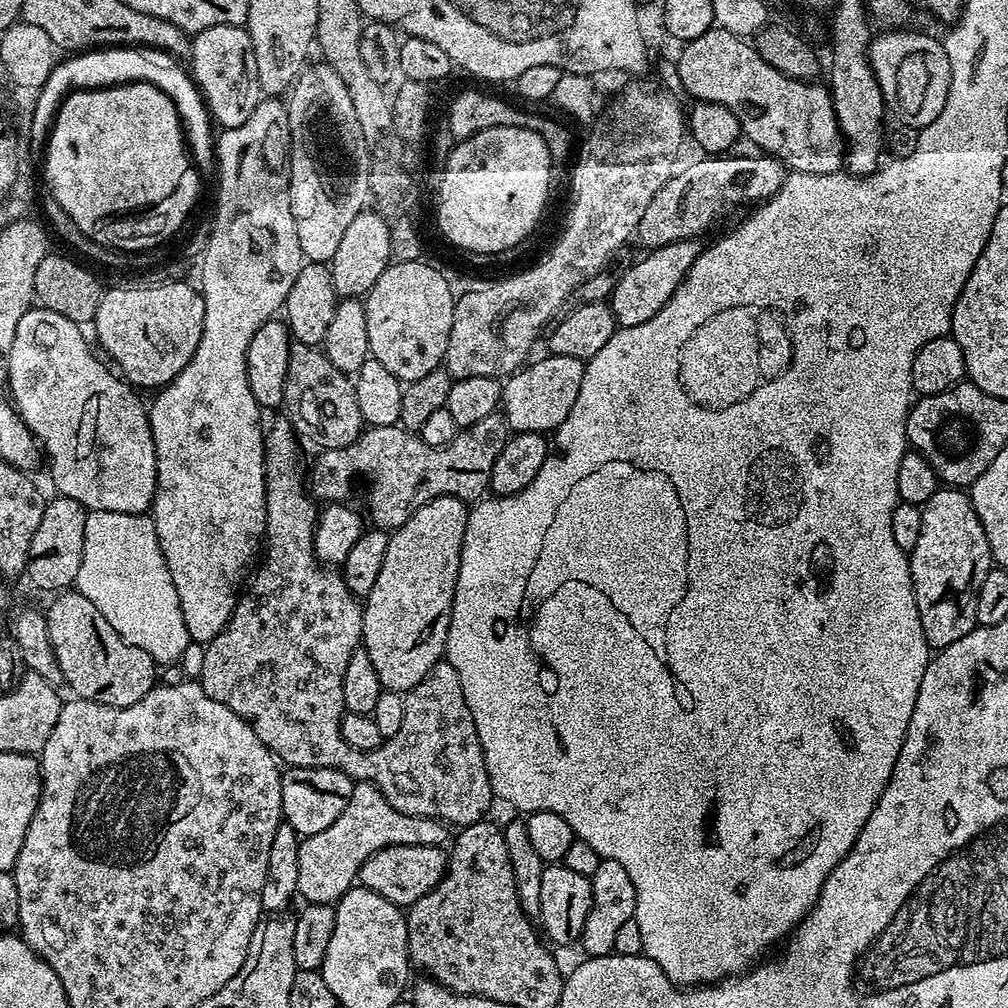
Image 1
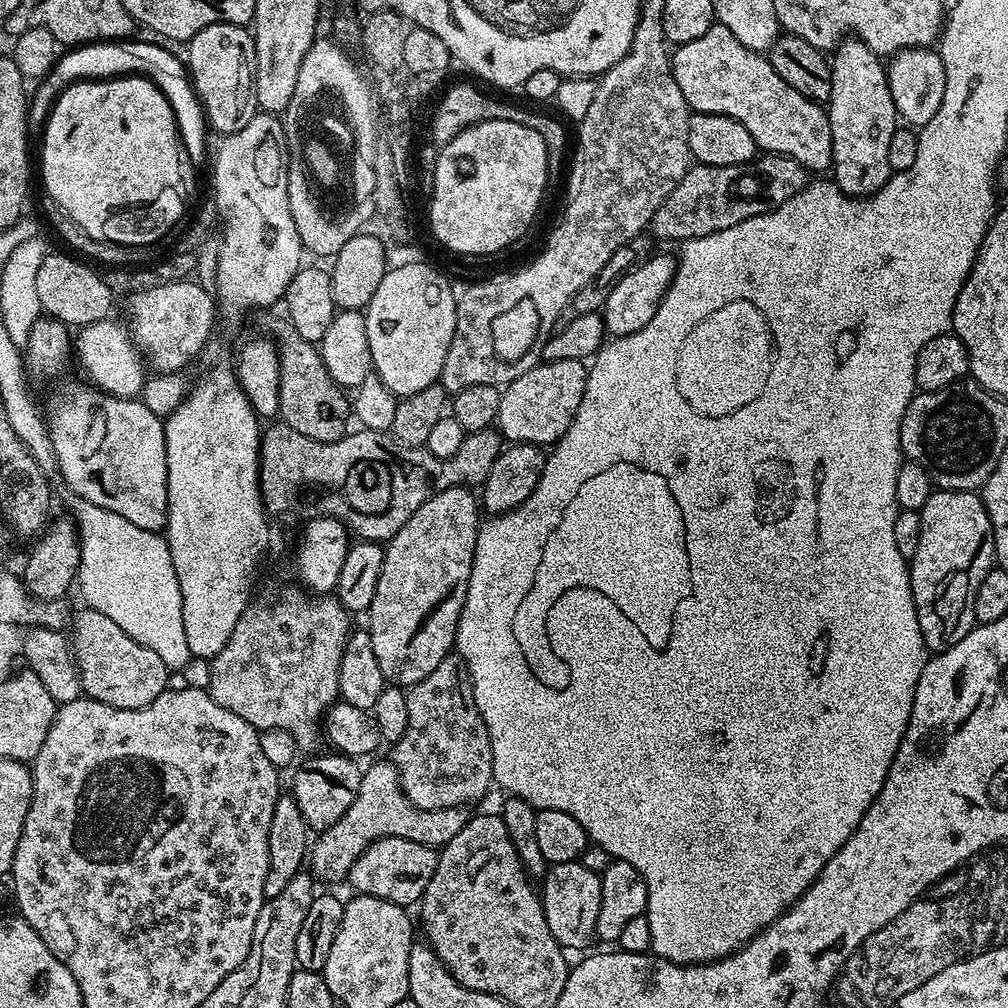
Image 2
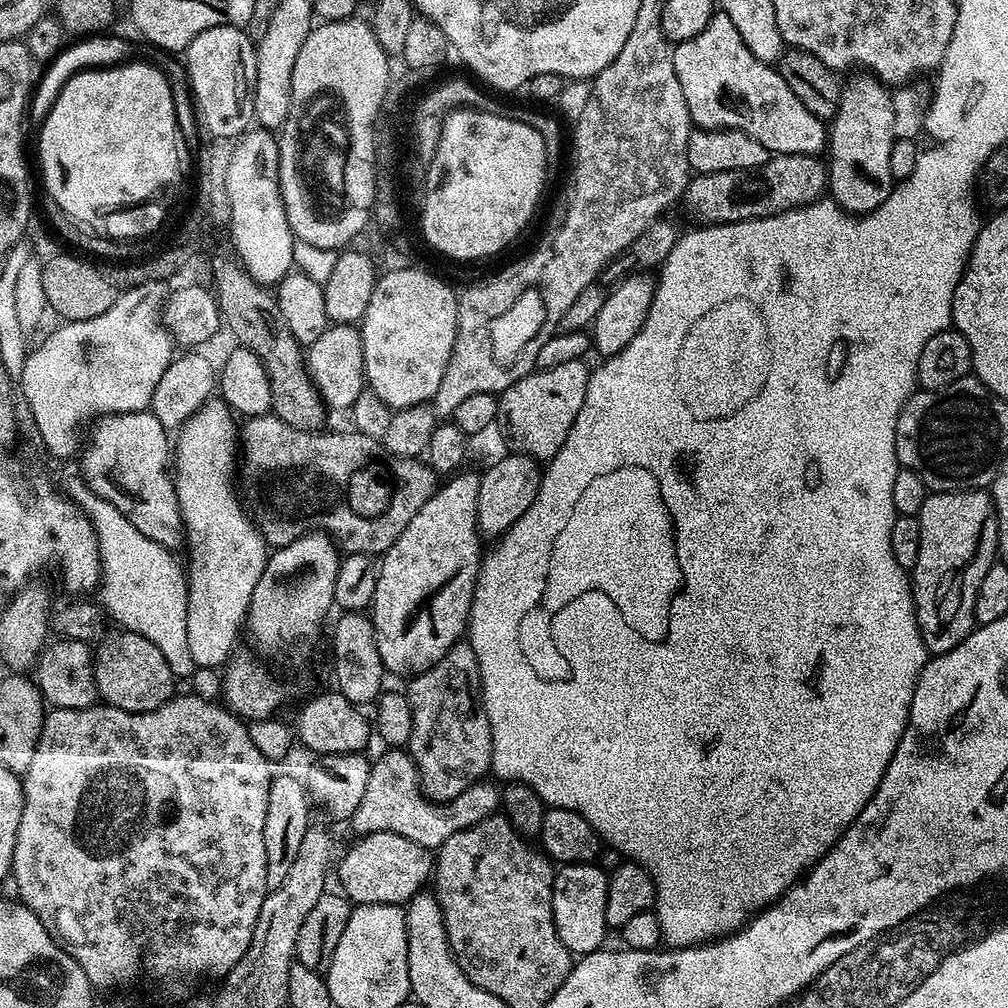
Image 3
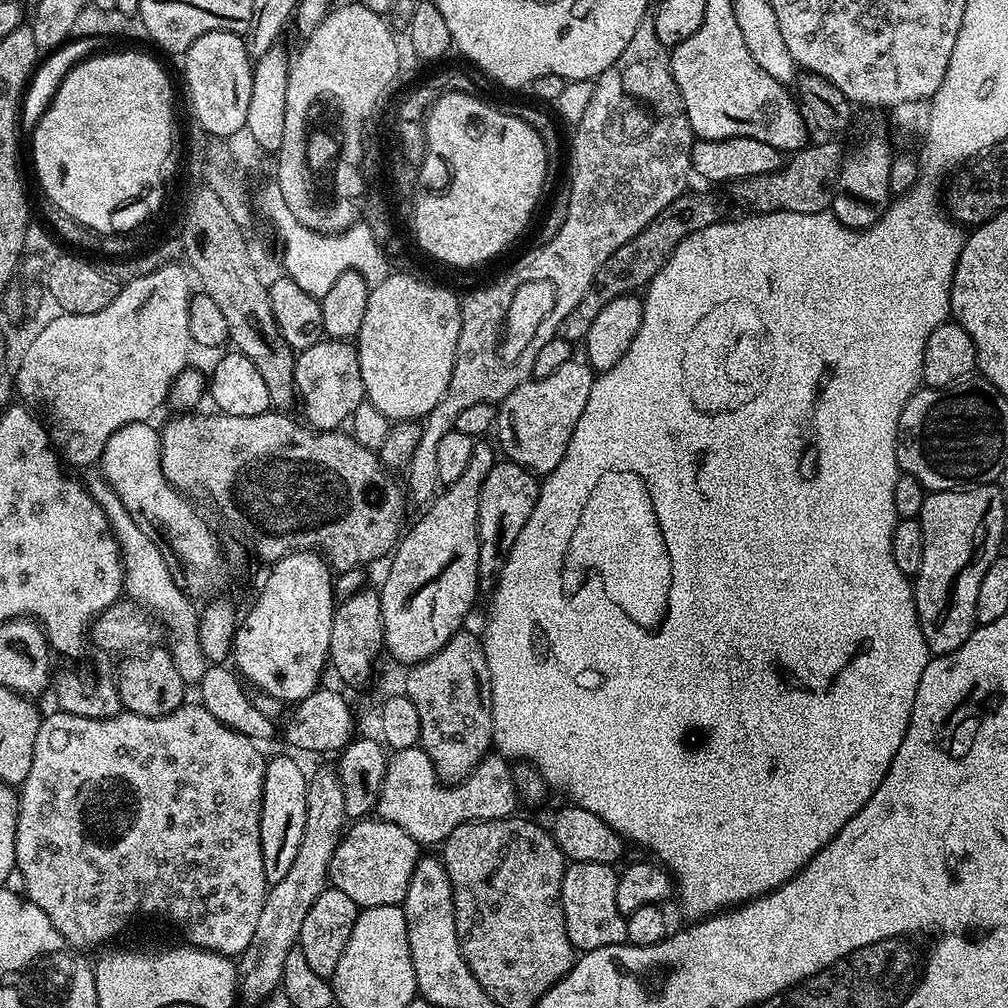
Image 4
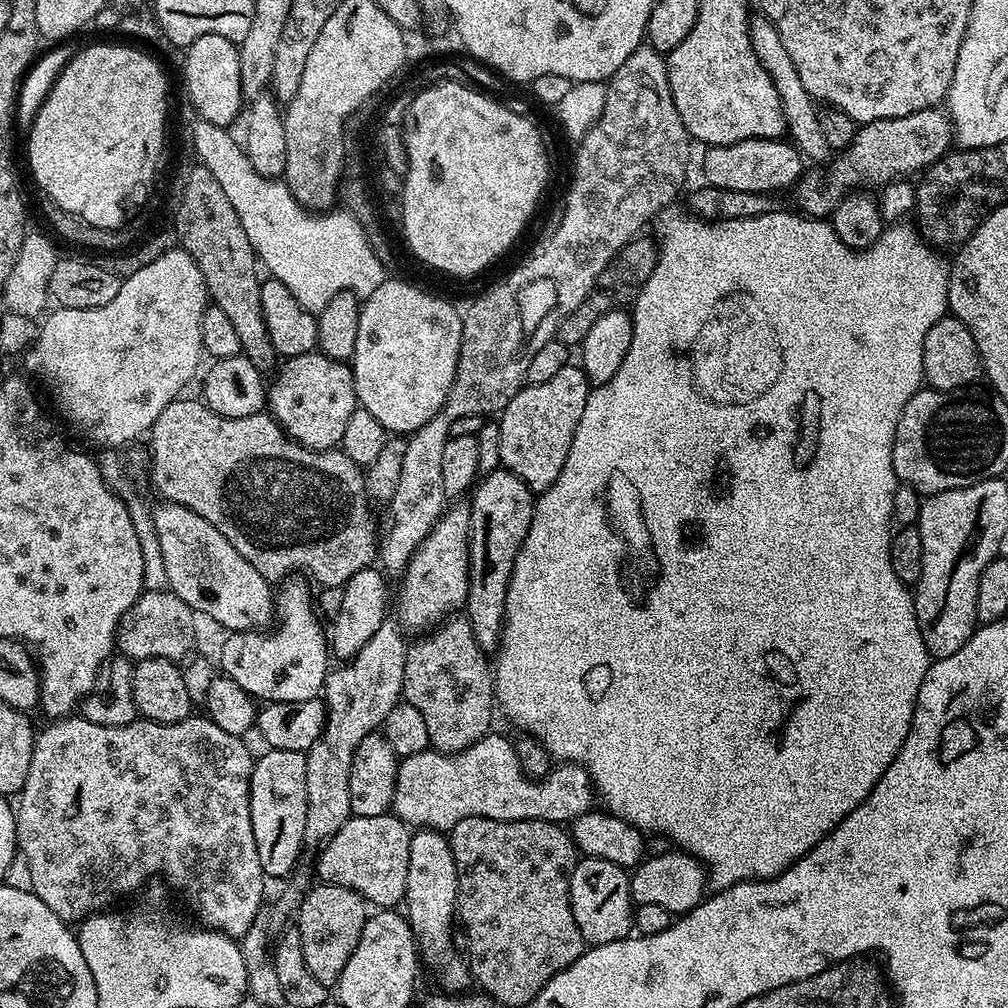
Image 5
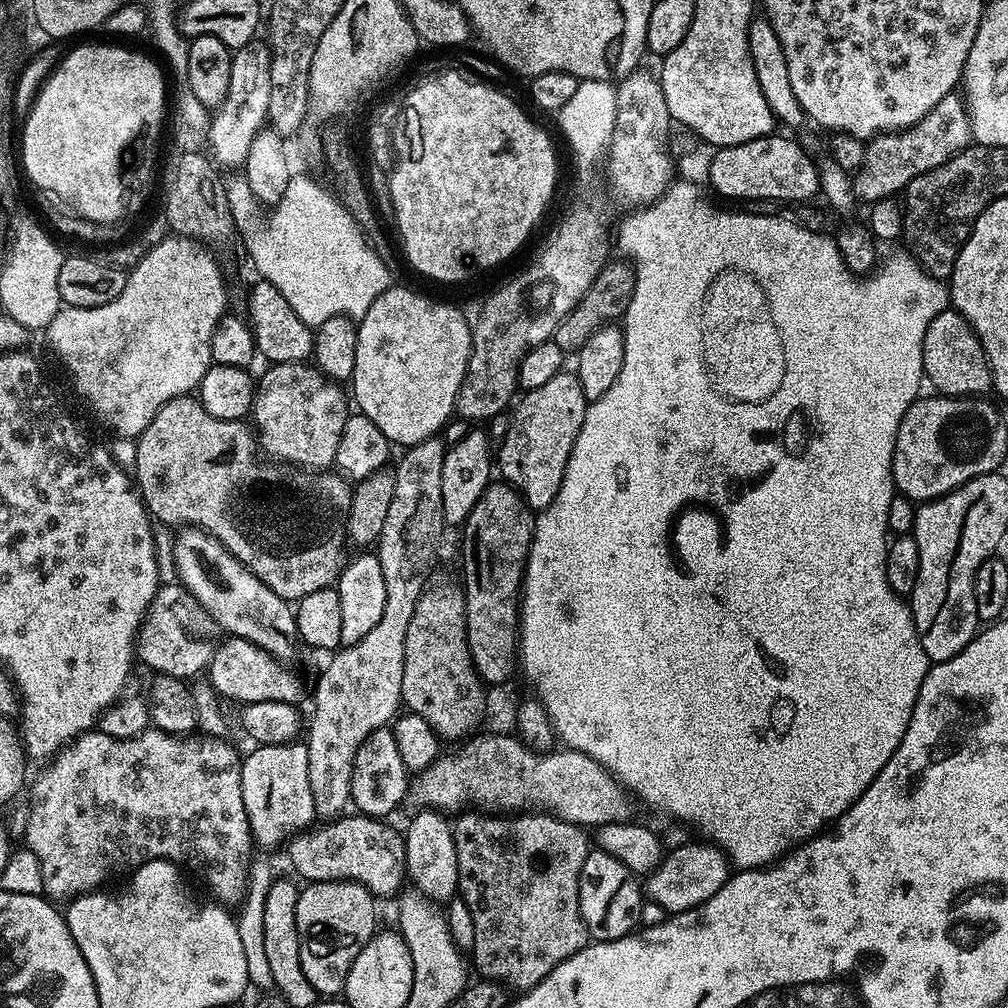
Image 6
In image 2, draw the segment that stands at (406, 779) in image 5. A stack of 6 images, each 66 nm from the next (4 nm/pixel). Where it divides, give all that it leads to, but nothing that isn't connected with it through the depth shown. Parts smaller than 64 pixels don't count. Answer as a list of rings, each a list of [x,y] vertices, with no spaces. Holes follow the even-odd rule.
[[[391,762],[372,764],[363,769],[358,798],[334,822],[334,826],[323,829],[320,836],[310,844],[310,872],[317,881],[341,880],[347,877],[357,858],[374,842],[382,838],[410,838],[410,842],[422,842],[437,850],[444,847],[462,826],[466,826],[470,812],[467,807],[447,808],[446,810],[422,810],[406,798],[400,788],[400,777],[396,775],[396,766]]]

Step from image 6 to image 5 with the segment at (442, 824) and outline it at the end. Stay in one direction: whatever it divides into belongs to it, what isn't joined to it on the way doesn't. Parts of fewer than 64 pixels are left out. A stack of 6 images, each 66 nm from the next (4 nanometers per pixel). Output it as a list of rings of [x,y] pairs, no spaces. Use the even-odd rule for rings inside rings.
[[[421,828],[419,830],[413,831],[412,841],[410,842],[410,870],[406,870],[406,894],[404,895],[402,904],[403,907],[408,907],[408,912],[406,911],[406,919],[408,925],[412,927],[412,932],[416,936],[416,943],[418,945],[419,955],[422,957],[423,963],[428,964],[432,967],[432,972],[436,975],[436,980],[441,984],[443,991],[448,994],[460,994],[465,991],[464,988],[467,984],[470,984],[470,973],[468,966],[463,955],[460,956],[456,953],[456,948],[452,945],[452,924],[454,928],[454,921],[457,919],[458,913],[456,911],[456,895],[458,894],[458,874],[456,873],[456,867],[454,866],[454,854],[452,853],[452,847],[448,841],[447,835],[443,832],[435,832],[433,828]]]

